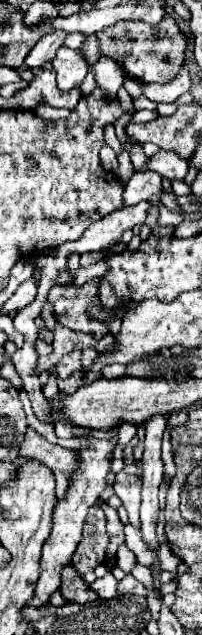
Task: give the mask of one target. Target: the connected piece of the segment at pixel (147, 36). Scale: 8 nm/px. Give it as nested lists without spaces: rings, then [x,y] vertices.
[[[164,17],[158,25],[132,21],[116,23],[112,27],[106,27],[104,31],[98,31],[96,39],[100,45],[100,55],[120,63],[126,71],[126,77],[140,83],[170,83],[172,79],[176,79],[180,67],[184,65],[186,37],[172,17]]]

